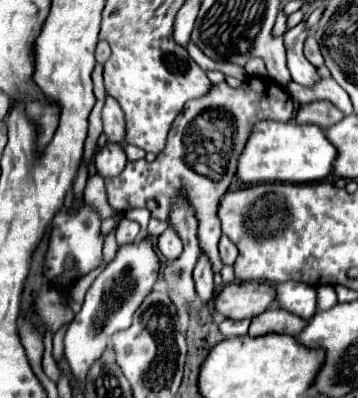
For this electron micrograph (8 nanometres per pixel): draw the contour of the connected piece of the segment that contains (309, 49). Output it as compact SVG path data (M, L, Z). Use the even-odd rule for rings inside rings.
M310 36L310 38L306 40L306 44L304 44L304 56L306 56L306 58L308 58L308 62L310 62L310 64L314 64L316 68L324 64L324 58L322 58L322 54L320 54L320 46L318 46L316 38L312 38L312 36Z

